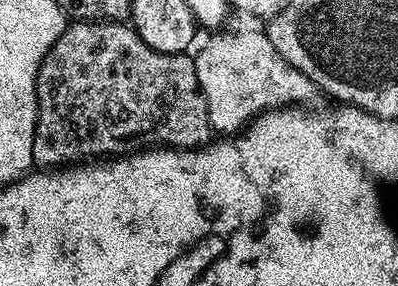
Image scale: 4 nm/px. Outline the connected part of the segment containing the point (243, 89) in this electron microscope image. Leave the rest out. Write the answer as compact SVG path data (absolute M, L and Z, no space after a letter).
M228 30L209 34L212 36L204 44L199 44L200 52L194 55L198 85L206 97L206 109L210 113L213 132L224 137L235 136L258 115L289 105L303 104L303 99L318 95L318 88L310 81L310 77L294 69L294 65L290 65L290 61L286 61L286 57L282 57L274 45L270 45L270 37L263 30Z

